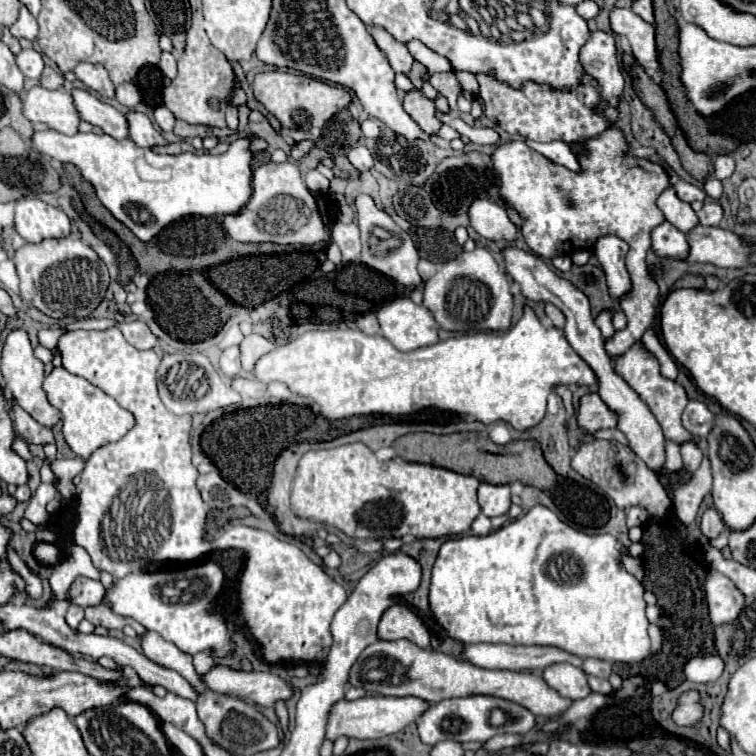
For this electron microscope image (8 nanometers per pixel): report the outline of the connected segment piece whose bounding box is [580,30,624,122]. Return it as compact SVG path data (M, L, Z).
M592 32L590 40L580 52L580 62L586 74L594 76L600 84L606 116L614 122L618 118L618 100L624 88L624 78L618 66L614 36L606 32Z

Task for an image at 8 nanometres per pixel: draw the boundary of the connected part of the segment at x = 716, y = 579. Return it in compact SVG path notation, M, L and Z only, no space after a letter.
M710 570L704 590L706 590L706 602L712 624L726 624L740 614L744 606L744 596L742 592L738 592L738 588L728 576Z

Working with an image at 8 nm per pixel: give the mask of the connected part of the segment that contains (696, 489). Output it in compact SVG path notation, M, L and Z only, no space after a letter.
M704 454L704 460L696 470L694 478L674 490L674 510L682 524L694 522L698 508L704 496L710 492L710 488L712 488L712 470L710 470L710 460Z

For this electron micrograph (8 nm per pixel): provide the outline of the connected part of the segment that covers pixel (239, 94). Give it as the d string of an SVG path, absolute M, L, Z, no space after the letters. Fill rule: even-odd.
M235 78L234 88L230 90L230 102L235 106L239 106L241 104L247 103L247 100L248 98L245 91L242 89L237 79Z

